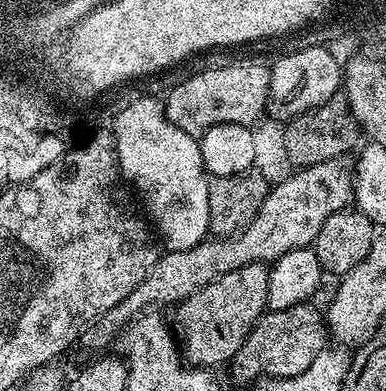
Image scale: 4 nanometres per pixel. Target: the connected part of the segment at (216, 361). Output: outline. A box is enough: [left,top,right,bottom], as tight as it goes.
[174,262,270,368]

